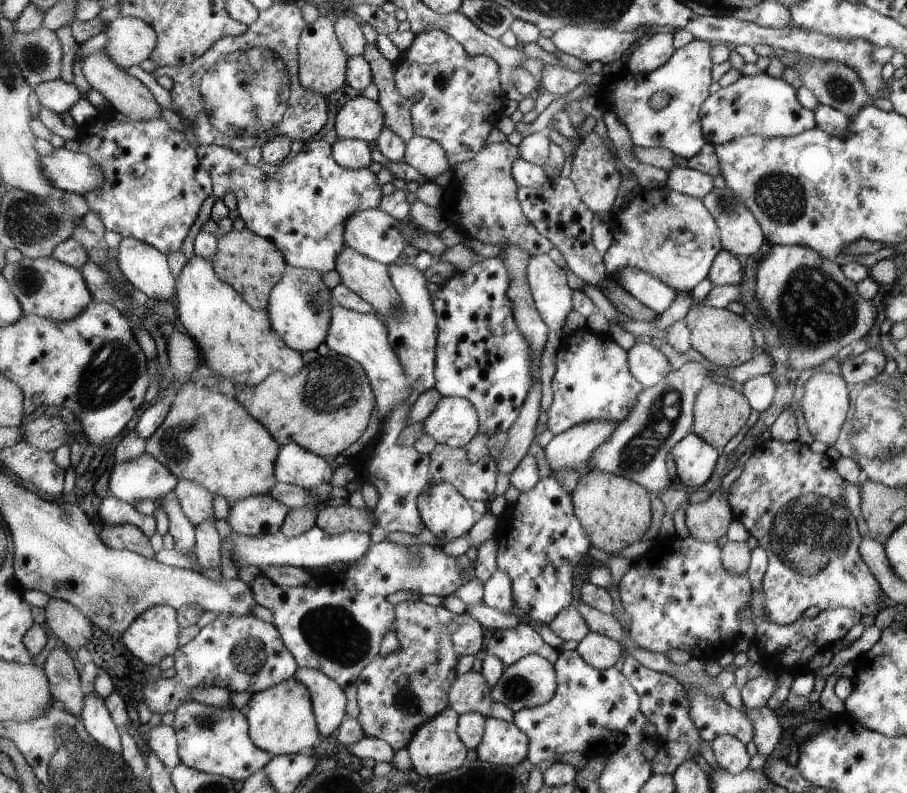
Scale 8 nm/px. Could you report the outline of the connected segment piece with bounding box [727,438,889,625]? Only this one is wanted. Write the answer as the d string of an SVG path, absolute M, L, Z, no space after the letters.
M778 439L766 440L762 444L755 446L754 453L744 464L744 470L734 483L728 489L728 504L732 509L733 518L741 522L745 529L749 532L749 536L754 536L758 540L758 544L768 555L768 566L763 576L763 590L765 591L767 601L765 602L765 613L767 617L776 624L789 625L796 622L803 616L803 612L810 607L817 607L819 612L835 609L836 607L846 607L856 609L864 618L867 616L876 616L878 613L888 607L888 600L878 584L876 577L872 571L866 566L864 559L859 553L859 544L861 537L858 533L857 520L855 515L848 510L846 499L844 498L845 480L836 473L835 463L826 454L816 453L810 449L806 443L800 441L784 442Z

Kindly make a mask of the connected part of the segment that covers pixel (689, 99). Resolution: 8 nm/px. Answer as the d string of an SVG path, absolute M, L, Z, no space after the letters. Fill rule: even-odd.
M693 38L692 42L675 49L675 54L671 57L671 60L651 73L636 74L625 70L622 74L618 73L611 77L602 76L596 80L597 87L600 90L594 97L598 100L604 112L608 110L614 111L616 116L626 124L634 147L663 148L673 152L677 157L685 158L685 160L691 159L706 144L702 131L701 111L703 102L709 97L708 86L714 84L712 82L710 48L713 48L713 46L708 41ZM658 91L664 91L670 96L670 102L661 110L656 110L656 108L650 106L650 98Z

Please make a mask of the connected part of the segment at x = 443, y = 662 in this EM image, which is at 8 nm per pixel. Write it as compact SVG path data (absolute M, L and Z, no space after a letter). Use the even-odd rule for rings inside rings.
M422 599L404 601L395 605L396 638L399 649L388 656L376 655L359 674L357 684L357 703L359 704L358 720L362 725L365 736L385 740L395 751L406 749L414 740L415 734L427 722L438 716L450 706L448 693L458 676L456 666L462 656L478 654L484 648L484 630L480 622L468 611L461 614L453 613L446 607L432 606ZM406 676L408 684L402 686L400 678Z

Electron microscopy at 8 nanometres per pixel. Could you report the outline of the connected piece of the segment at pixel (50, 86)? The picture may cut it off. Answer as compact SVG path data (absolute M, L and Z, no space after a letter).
M61 78L33 87L42 107L49 108L59 115L68 112L75 103L85 97L75 83L64 82Z

